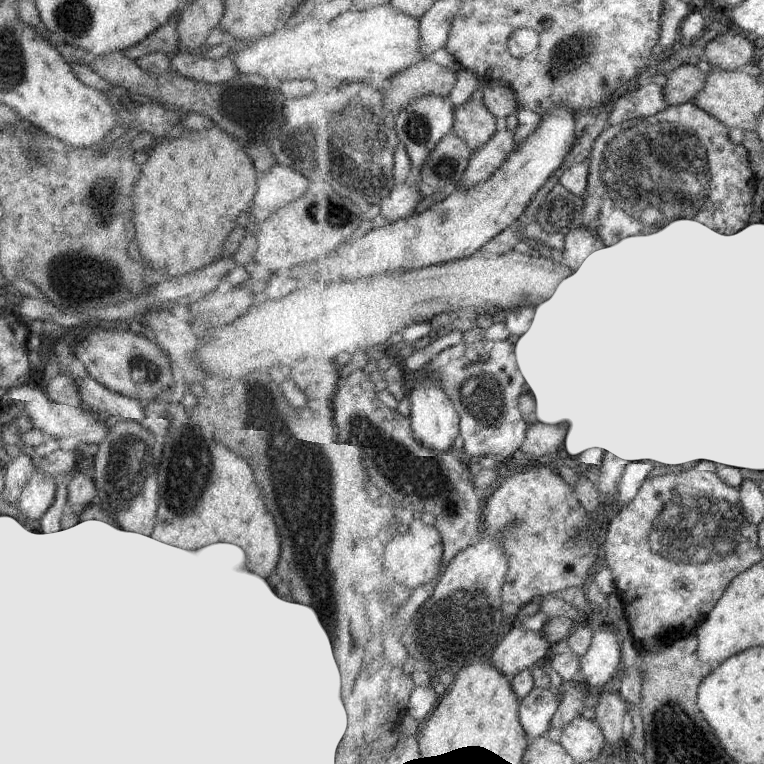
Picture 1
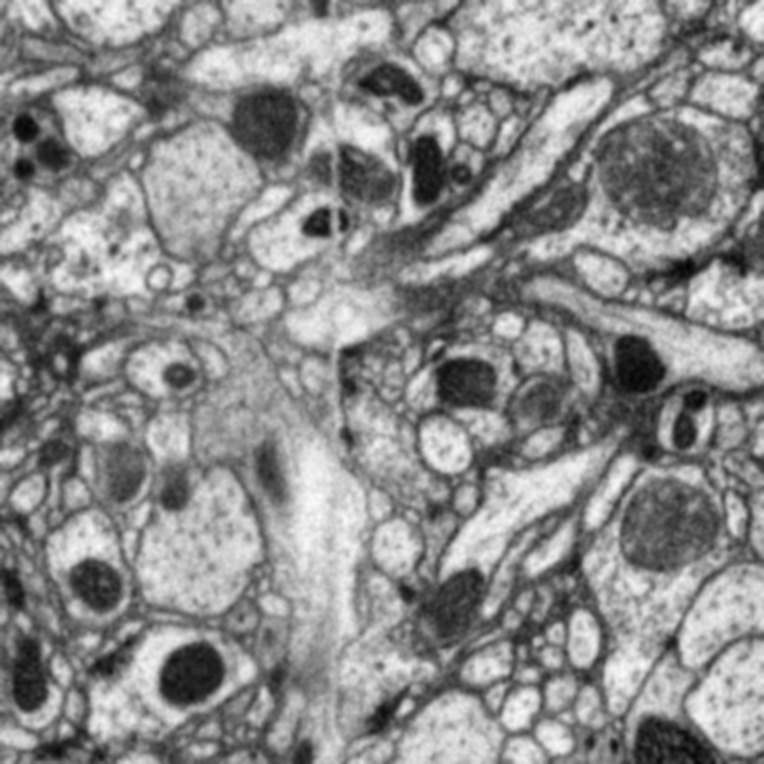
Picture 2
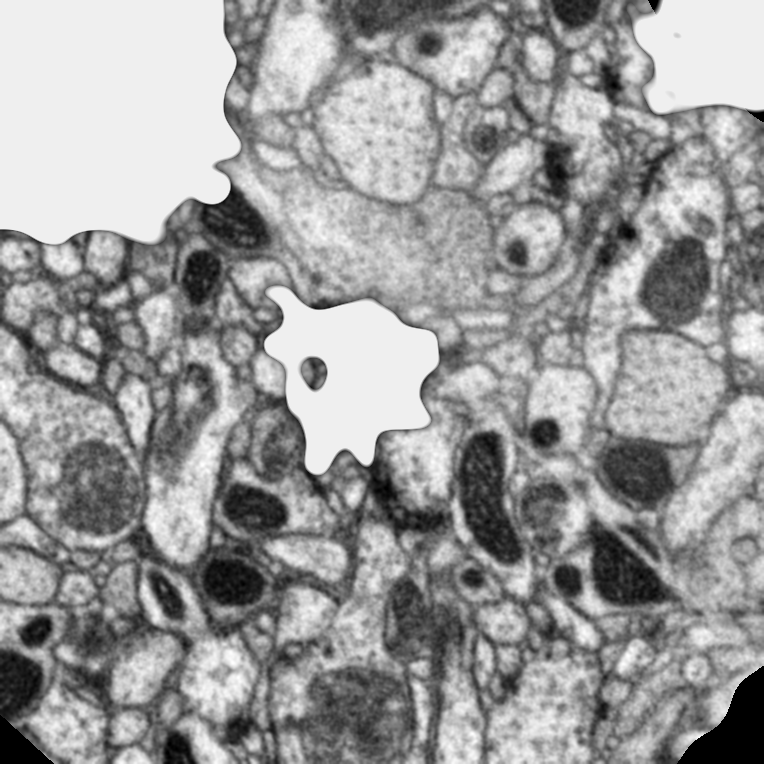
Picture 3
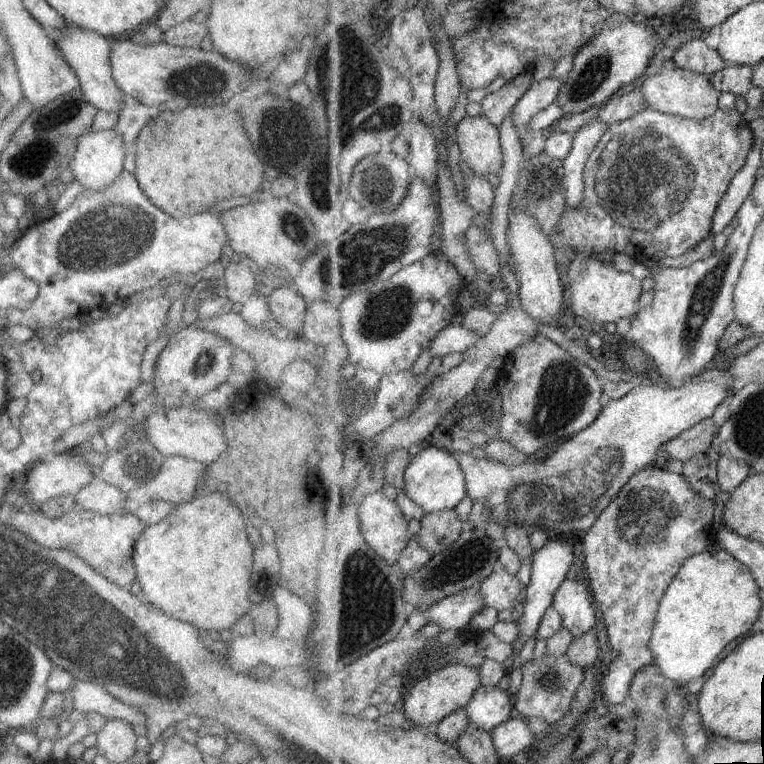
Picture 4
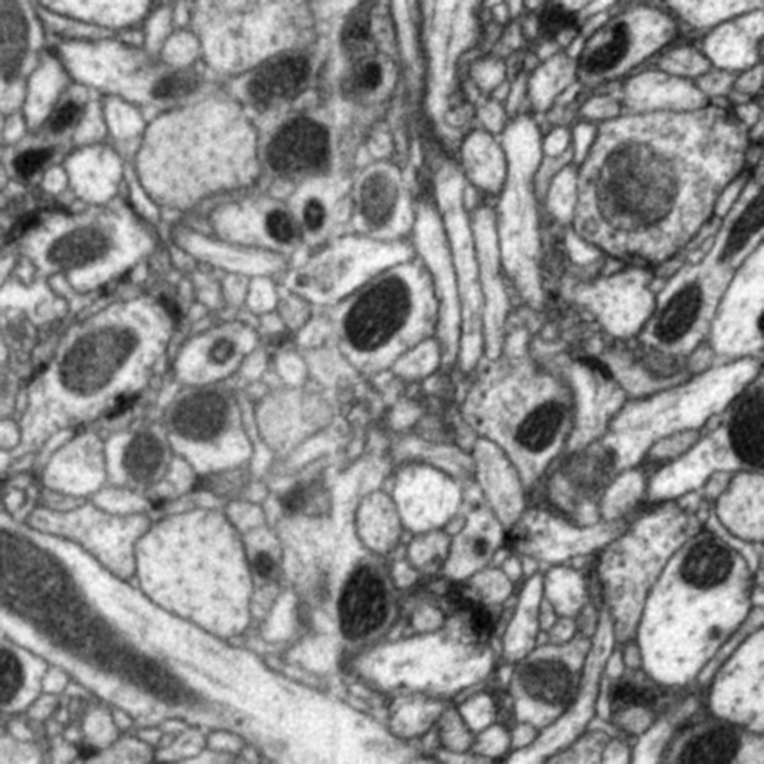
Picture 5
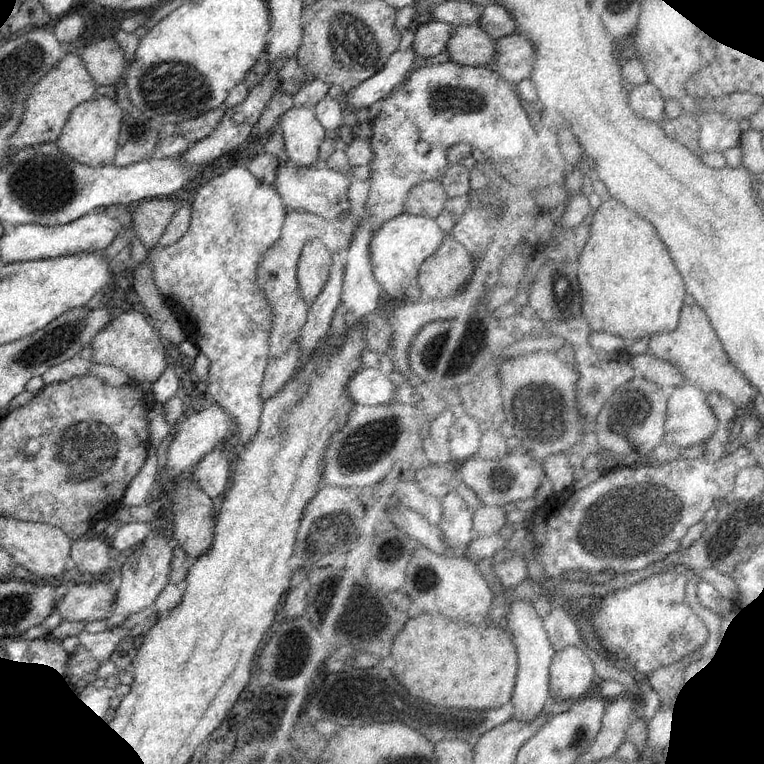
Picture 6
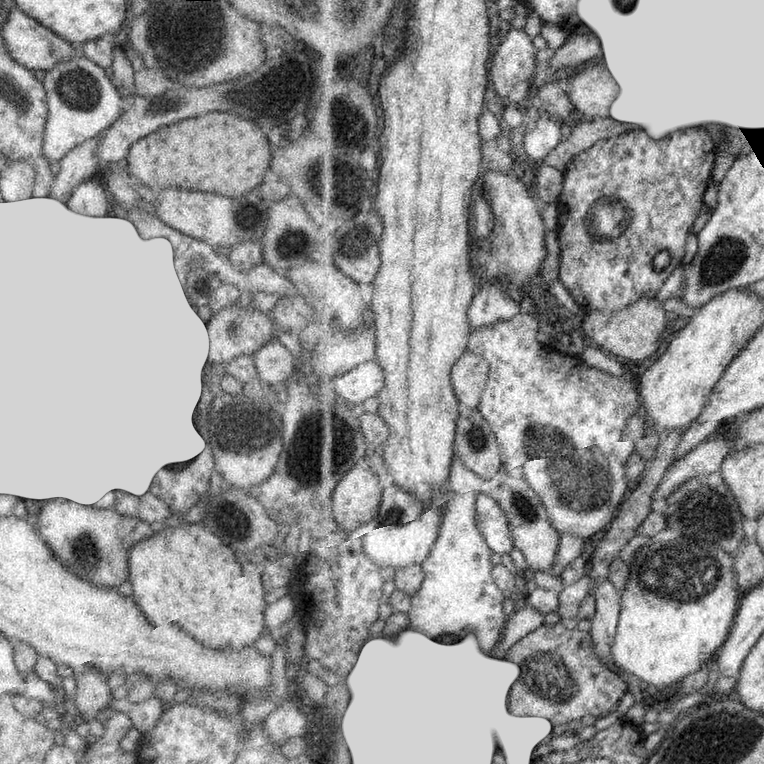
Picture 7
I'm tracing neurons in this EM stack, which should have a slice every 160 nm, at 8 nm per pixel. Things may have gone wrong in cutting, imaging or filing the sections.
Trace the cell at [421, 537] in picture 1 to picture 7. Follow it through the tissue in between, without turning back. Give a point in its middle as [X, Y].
[358, 499]

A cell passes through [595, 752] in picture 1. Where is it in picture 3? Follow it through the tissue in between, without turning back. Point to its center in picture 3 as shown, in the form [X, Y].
[14, 257]

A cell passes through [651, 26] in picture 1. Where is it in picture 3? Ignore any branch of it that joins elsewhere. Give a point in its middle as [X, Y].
[537, 755]

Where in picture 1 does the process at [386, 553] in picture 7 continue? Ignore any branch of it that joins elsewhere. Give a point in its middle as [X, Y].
[435, 421]

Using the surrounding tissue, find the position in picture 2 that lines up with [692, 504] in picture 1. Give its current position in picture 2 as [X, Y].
[680, 503]

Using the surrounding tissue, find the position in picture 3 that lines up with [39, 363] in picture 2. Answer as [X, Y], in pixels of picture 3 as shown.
[627, 142]

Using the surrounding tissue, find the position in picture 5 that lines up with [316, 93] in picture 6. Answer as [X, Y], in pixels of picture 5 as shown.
[558, 621]

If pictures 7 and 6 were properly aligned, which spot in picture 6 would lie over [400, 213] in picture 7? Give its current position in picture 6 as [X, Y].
[290, 529]

